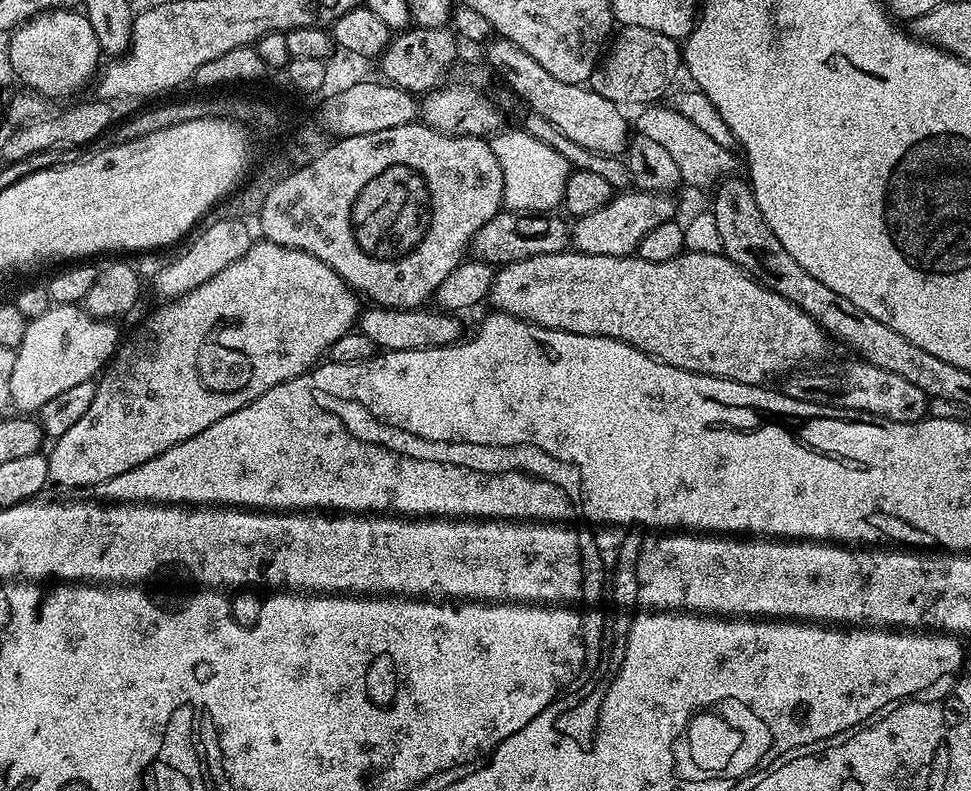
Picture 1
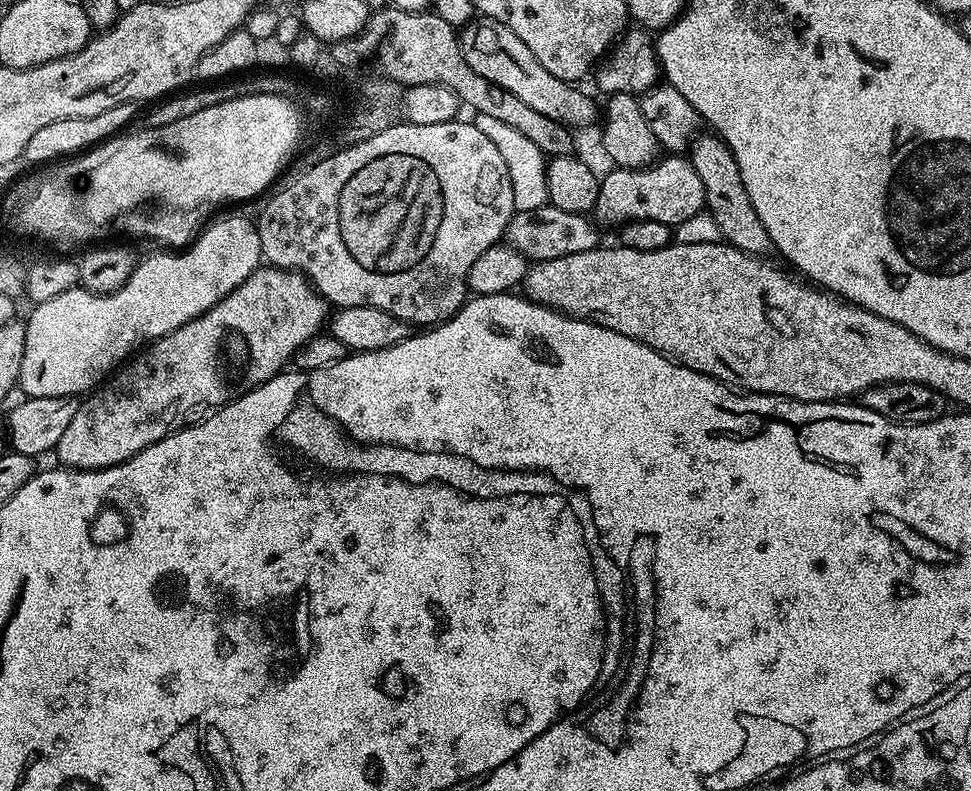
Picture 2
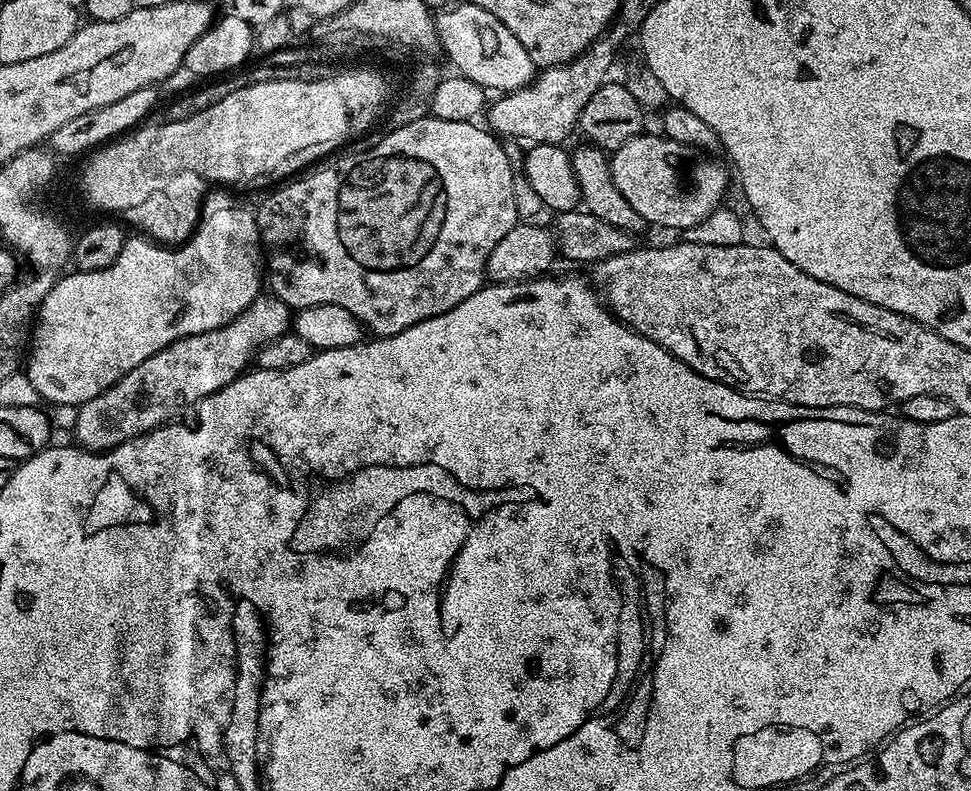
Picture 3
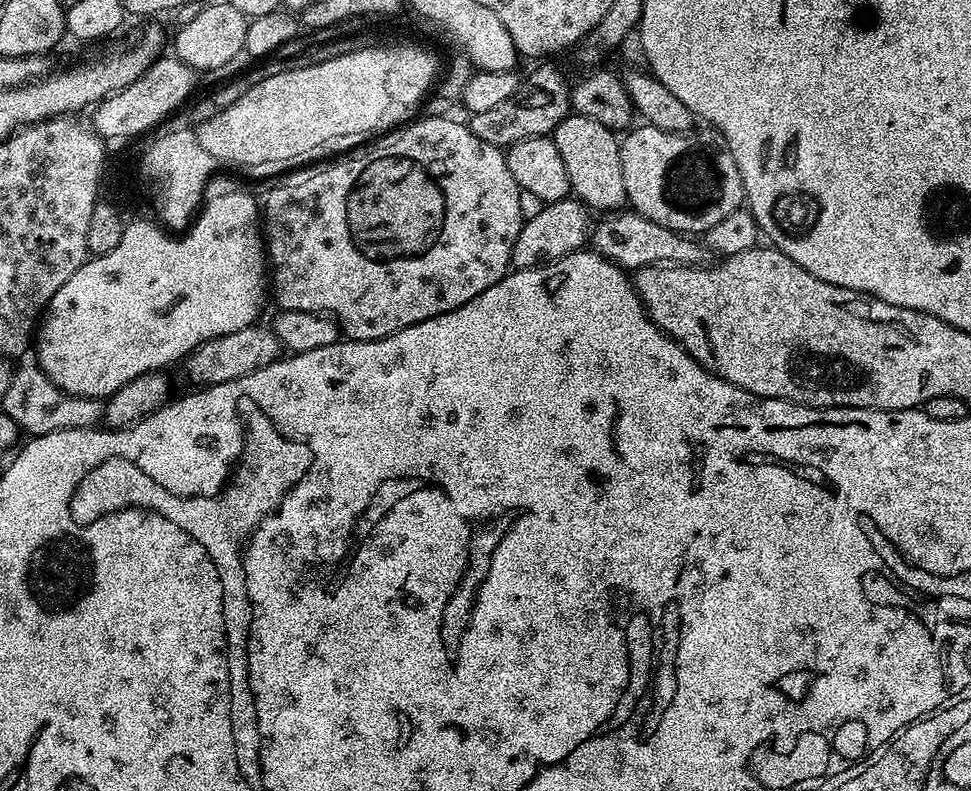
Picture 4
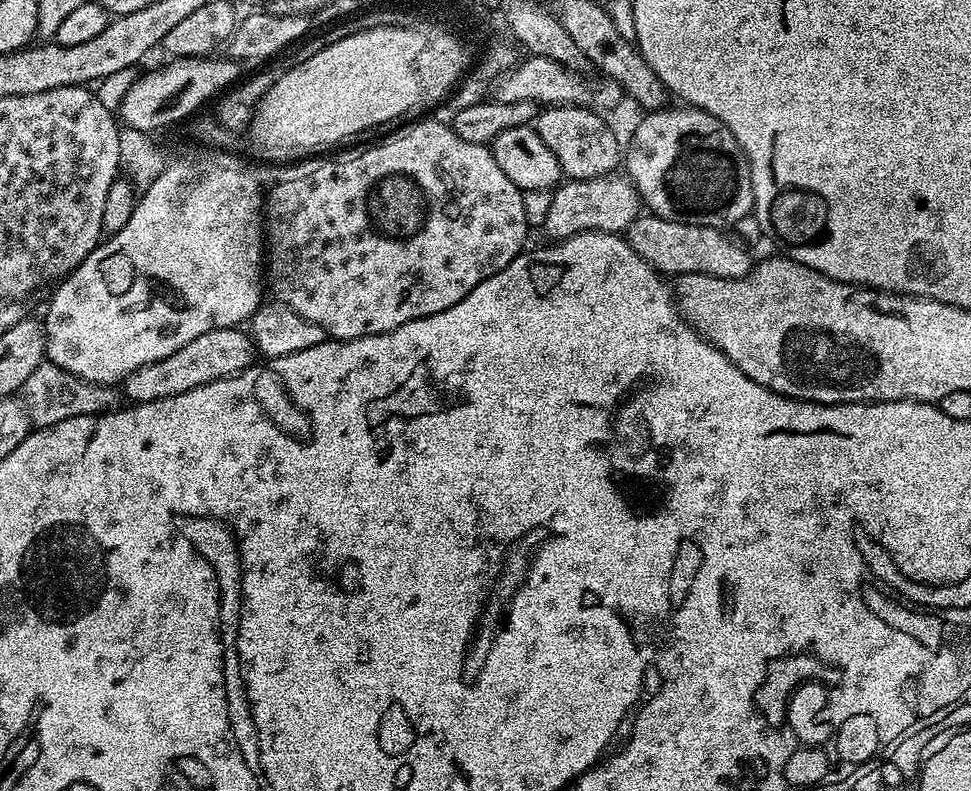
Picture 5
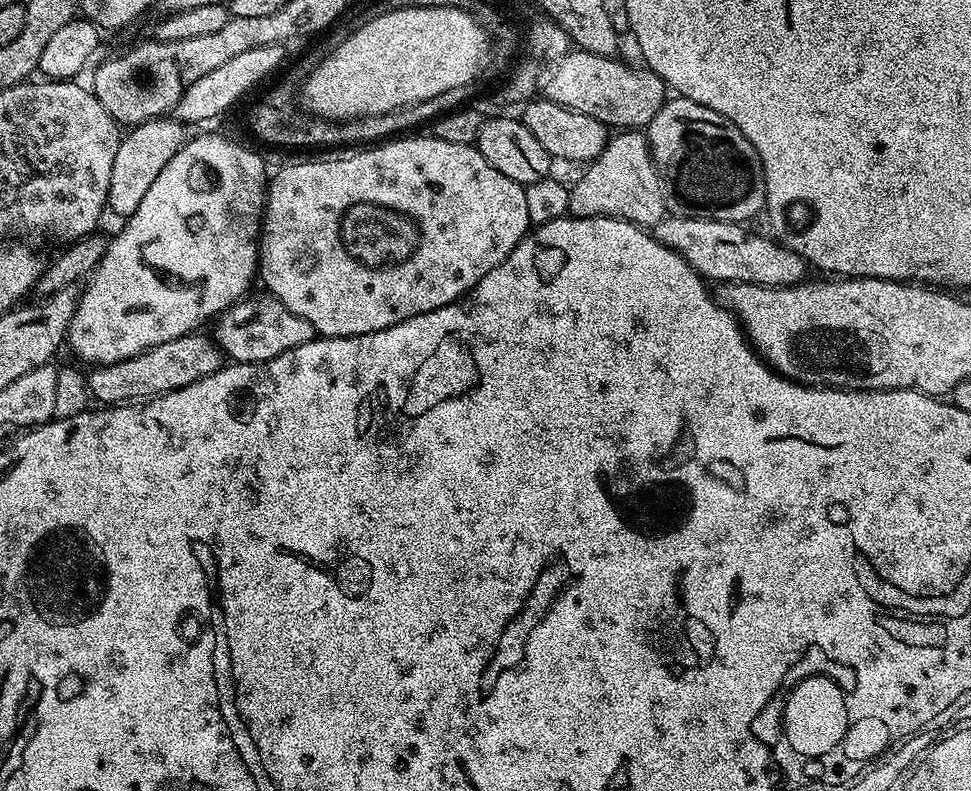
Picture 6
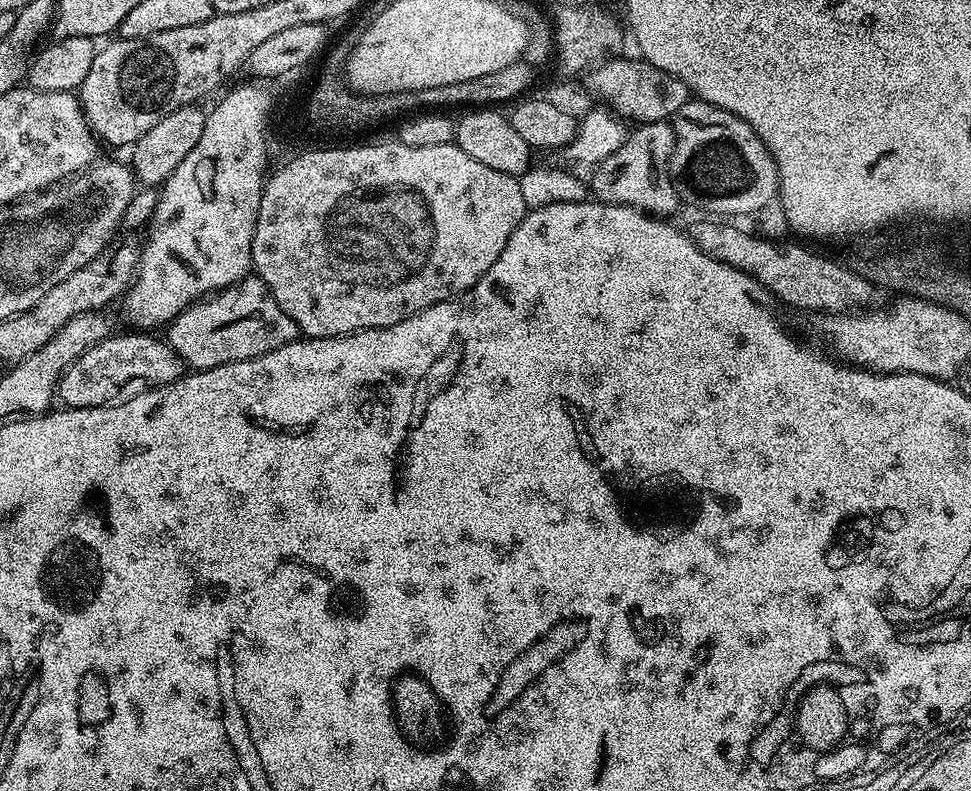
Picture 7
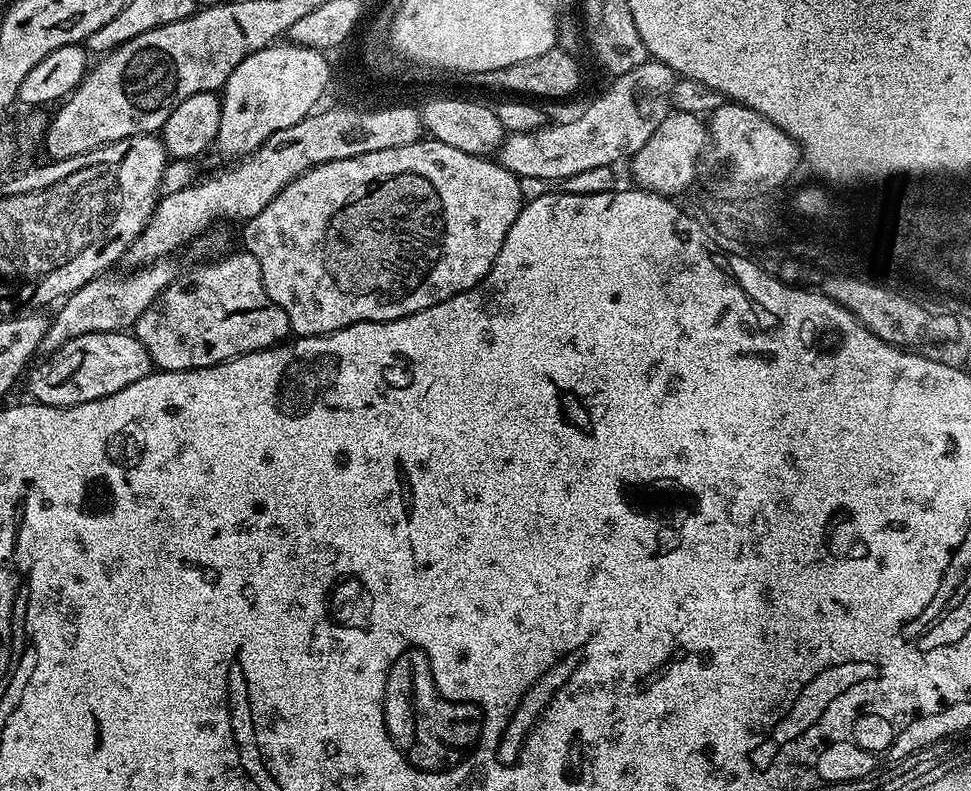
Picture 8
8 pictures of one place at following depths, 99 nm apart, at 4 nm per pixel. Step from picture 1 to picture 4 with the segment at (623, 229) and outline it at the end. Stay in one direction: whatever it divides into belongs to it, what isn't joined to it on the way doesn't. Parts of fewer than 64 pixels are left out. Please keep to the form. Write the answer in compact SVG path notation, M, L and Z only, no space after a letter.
M700 126L691 132L667 132L639 127L633 127L627 133L629 136L620 140L622 178L626 182L628 204L634 211L650 218L650 222L658 222L658 226L666 226L675 232L703 234L722 218L728 218L728 215L742 208L746 197L742 174L738 174L738 162L734 162L734 154L730 154L722 134L715 128Z

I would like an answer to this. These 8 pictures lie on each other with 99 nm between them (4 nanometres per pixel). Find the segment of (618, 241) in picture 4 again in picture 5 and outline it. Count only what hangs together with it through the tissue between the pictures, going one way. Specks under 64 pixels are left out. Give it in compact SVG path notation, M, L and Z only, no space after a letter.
M641 214L628 228L626 239L647 264L672 278L686 274L706 274L714 278L741 280L754 267L754 259L748 253L751 251L723 228L690 226L690 222L674 222L661 216Z

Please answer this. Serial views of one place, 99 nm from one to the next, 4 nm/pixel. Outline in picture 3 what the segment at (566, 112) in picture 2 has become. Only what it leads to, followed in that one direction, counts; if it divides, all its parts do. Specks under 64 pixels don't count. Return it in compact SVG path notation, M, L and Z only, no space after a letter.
M458 2L453 8L446 8L435 13L436 38L439 47L444 47L448 60L459 75L477 83L485 90L503 94L513 92L531 84L538 75L538 66L526 54L526 46L502 26L490 10L474 6L470 2Z

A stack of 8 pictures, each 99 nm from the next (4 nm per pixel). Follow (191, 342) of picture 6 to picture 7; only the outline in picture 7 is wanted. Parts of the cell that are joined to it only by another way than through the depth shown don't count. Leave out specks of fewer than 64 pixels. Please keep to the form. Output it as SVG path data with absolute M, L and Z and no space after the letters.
M144 330L129 331L129 336L113 334L90 346L60 376L58 400L69 408L101 408L118 406L138 398L150 388L165 388L185 375L186 365L180 355L169 346L167 339Z

